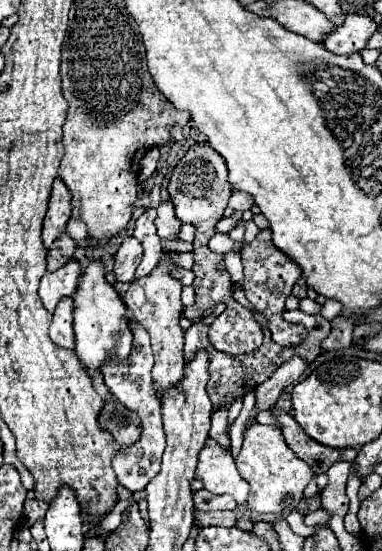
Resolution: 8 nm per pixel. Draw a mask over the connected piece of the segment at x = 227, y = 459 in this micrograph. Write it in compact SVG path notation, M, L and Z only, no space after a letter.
M207 439L207 445L199 453L199 465L195 471L195 479L203 483L203 487L211 493L229 493L237 501L237 505L247 503L249 485L237 473L235 461L231 453L219 447L213 439Z

